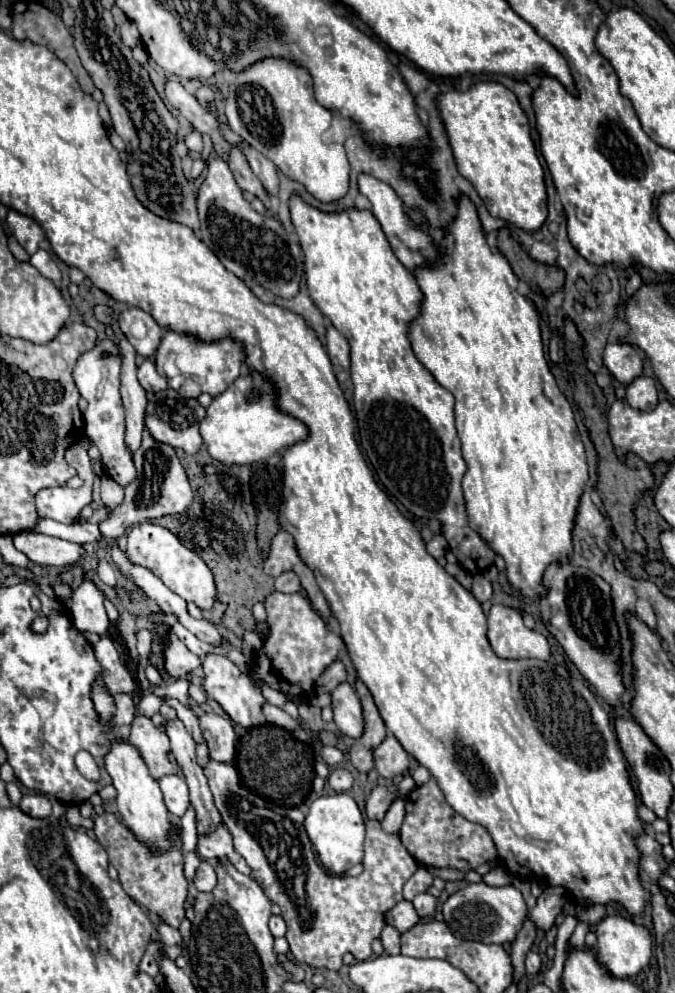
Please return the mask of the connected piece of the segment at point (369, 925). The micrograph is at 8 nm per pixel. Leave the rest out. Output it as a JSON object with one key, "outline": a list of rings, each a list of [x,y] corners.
{"outline":[[[210,761],[204,767],[204,773],[210,783],[210,791],[214,795],[216,809],[222,815],[224,825],[228,827],[234,849],[246,859],[252,867],[252,877],[260,883],[266,897],[282,907],[282,917],[288,925],[286,939],[290,943],[292,955],[308,963],[310,967],[324,967],[338,971],[342,967],[342,955],[352,953],[356,961],[366,961],[372,957],[372,941],[380,937],[384,929],[384,913],[392,909],[402,899],[402,885],[414,875],[416,861],[406,851],[398,833],[386,833],[378,821],[366,821],[366,841],[364,841],[364,871],[356,877],[346,875],[326,875],[324,869],[316,863],[316,855],[312,855],[310,839],[304,831],[304,813],[298,807],[278,807],[272,801],[266,801],[246,789],[240,783],[240,775],[232,765]]]}

